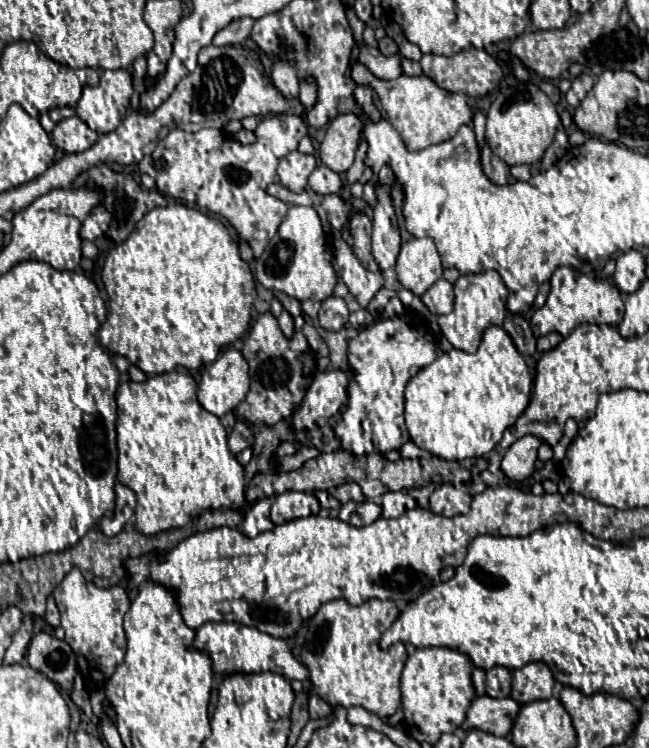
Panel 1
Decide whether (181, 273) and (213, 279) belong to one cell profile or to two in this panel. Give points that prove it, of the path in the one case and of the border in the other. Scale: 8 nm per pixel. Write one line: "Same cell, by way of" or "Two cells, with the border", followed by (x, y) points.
Same cell, by way of (196, 266)

